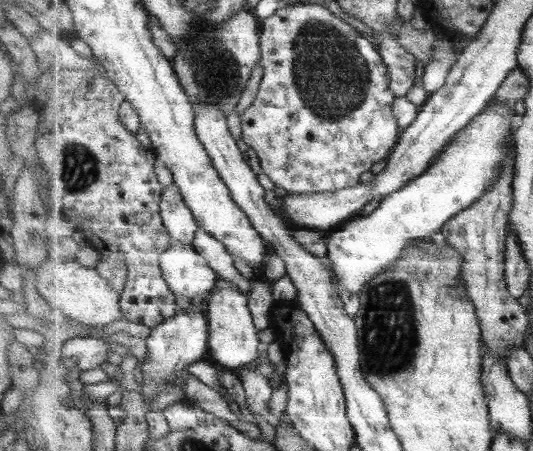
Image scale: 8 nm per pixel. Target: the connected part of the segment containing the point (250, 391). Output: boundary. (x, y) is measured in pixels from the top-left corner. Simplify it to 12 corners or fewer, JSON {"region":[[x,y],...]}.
{"region":[[252,370],[241,373],[250,412],[267,419],[275,430],[281,423],[269,408],[273,386]]}

